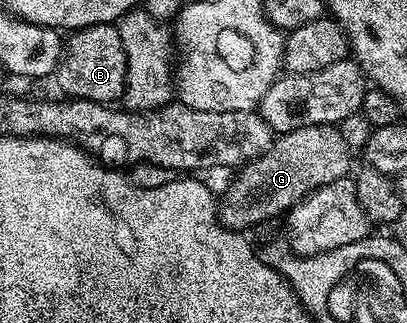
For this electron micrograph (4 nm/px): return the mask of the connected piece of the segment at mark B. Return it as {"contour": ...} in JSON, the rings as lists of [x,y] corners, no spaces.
{"contour":[[[116,23],[92,24],[68,33],[55,73],[57,88],[66,92],[63,93],[66,97],[112,105],[125,95],[126,76],[127,54],[123,54],[123,42]]]}

